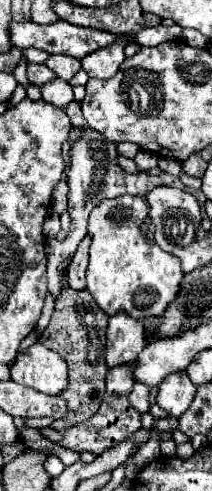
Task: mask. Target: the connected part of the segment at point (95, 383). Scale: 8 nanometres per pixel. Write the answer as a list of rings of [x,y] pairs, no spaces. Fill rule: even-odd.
[[[67,286],[59,294],[55,302],[53,318],[41,336],[41,344],[57,352],[69,366],[69,388],[61,394],[61,398],[67,402],[67,416],[49,424],[49,428],[55,430],[71,428],[91,418],[99,410],[105,394],[105,374],[107,374],[107,364],[105,364],[107,320],[109,320],[107,314],[95,304],[91,292],[73,290]]]

